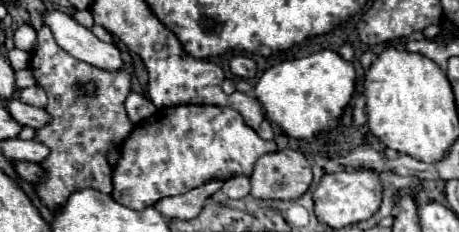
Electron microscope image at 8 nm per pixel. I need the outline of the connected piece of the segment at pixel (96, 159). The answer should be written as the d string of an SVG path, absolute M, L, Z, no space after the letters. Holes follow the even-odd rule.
M48 26L38 30L38 48L32 56L30 70L36 78L36 84L46 90L46 112L50 114L50 124L38 128L34 140L46 144L50 154L40 164L44 174L36 184L36 194L52 212L60 212L68 196L76 190L94 188L106 194L112 192L112 166L108 164L106 154L114 146L120 146L134 128L124 108L132 78L132 60L128 52L122 52L122 58L128 64L124 70L100 70L76 60L68 52L62 52ZM90 82L94 84L94 92L82 94L82 86Z

